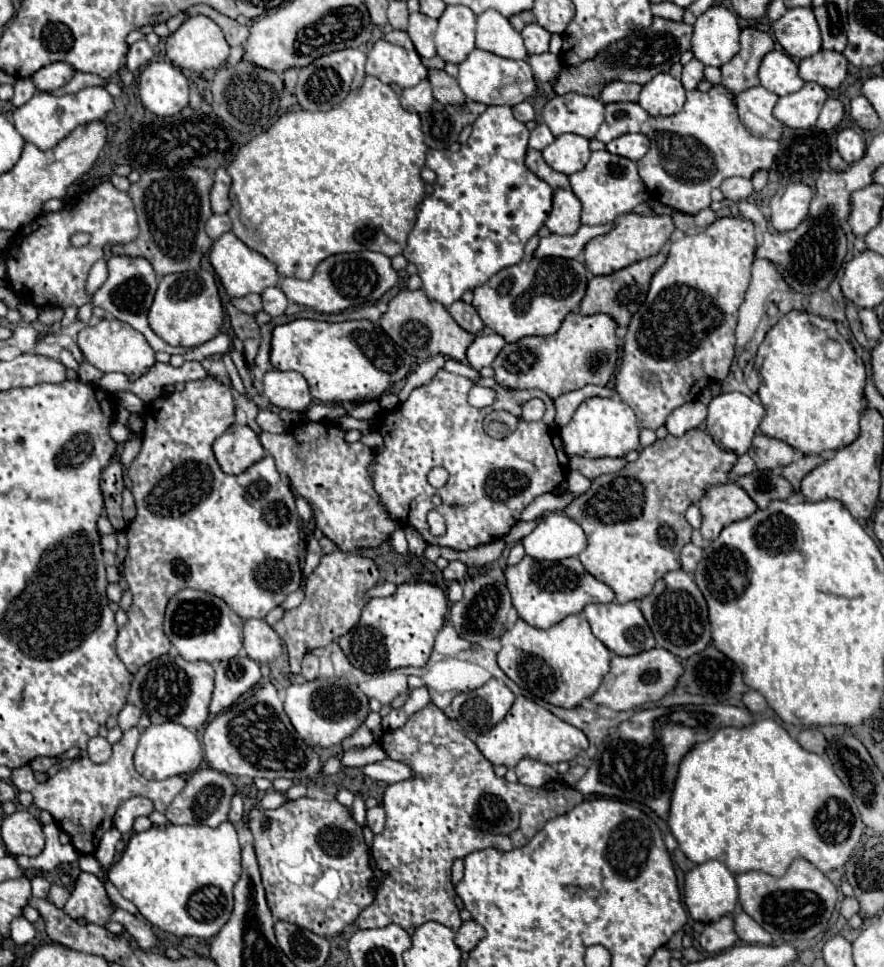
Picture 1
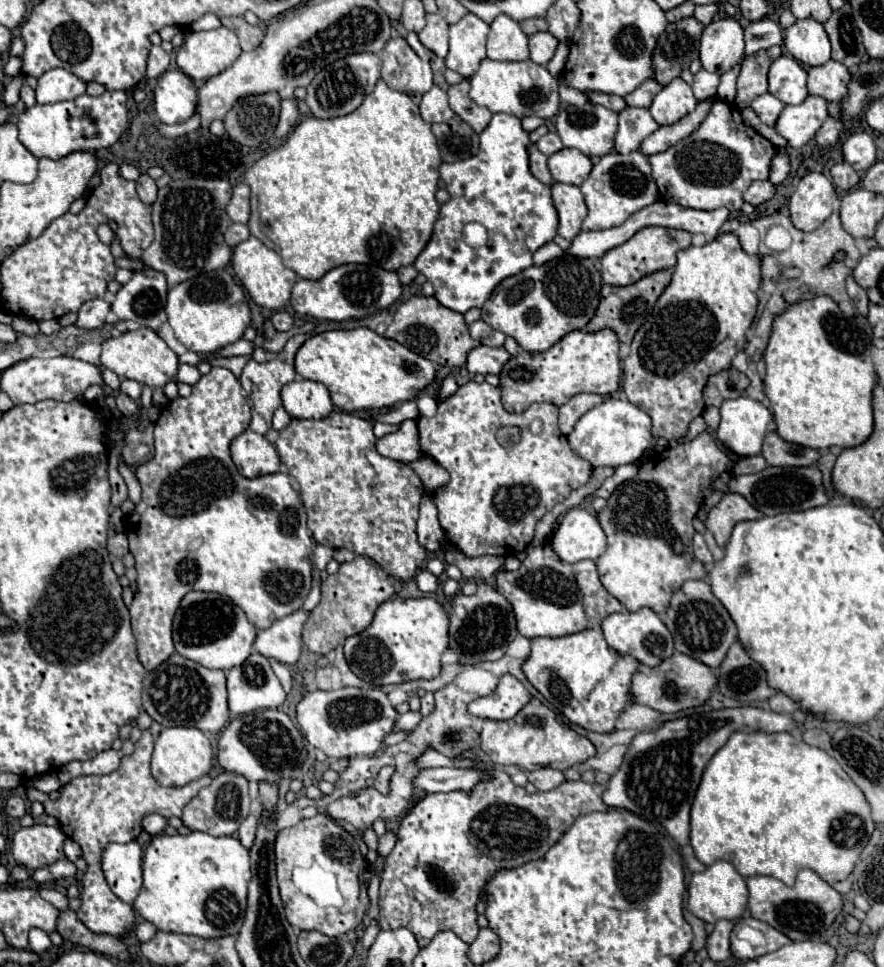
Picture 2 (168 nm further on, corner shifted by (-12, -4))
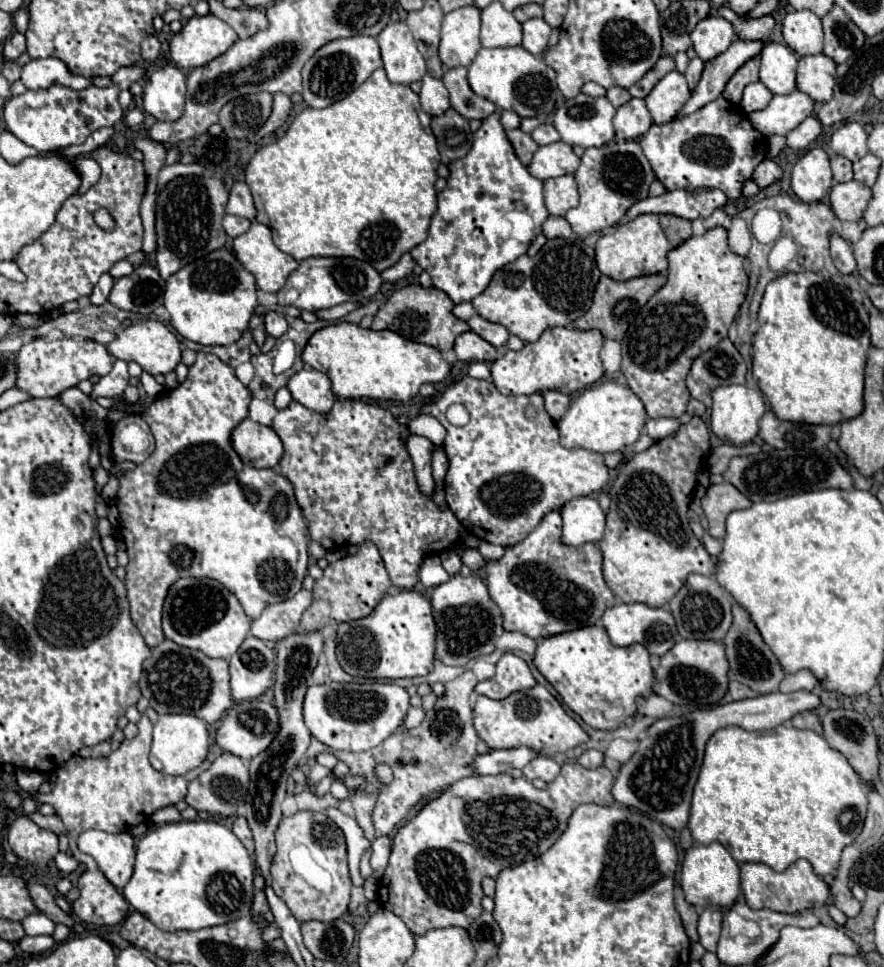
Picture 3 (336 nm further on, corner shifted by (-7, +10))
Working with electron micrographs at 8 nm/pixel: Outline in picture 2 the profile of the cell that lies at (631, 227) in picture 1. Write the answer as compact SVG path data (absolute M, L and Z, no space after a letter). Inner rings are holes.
M647 226L639 230L633 238L629 238L625 244L609 250L605 256L601 256L601 278L605 284L613 286L627 286L643 278L645 274L663 270L663 268L673 268L675 266L675 256L679 250L691 245L691 234L685 230L668 229L661 226Z

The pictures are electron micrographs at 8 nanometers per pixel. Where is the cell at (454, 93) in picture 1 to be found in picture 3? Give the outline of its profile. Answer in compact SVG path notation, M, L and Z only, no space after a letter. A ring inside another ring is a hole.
M452 68L444 74L442 82L450 92L450 106L466 120L484 120L496 112L496 106L472 92L466 80L466 68Z

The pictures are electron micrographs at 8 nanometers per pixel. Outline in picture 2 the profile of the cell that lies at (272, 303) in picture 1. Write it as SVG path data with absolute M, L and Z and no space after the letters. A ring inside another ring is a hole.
M281 310L281 312L273 312L271 322L273 322L275 330L289 330L289 328L293 326L293 316L291 316L289 312L285 312L285 310Z

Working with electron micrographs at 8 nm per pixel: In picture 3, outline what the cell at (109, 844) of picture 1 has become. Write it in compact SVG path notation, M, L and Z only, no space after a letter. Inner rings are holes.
M86 830L78 838L78 848L90 854L102 874L120 890L134 870L134 838L128 832L108 834L100 830Z

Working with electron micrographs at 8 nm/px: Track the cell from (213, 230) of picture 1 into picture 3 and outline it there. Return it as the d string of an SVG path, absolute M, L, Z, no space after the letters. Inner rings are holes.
M226 216L222 224L224 224L224 230L230 238L236 238L236 236L244 234L250 228L250 220L240 218L240 216Z

